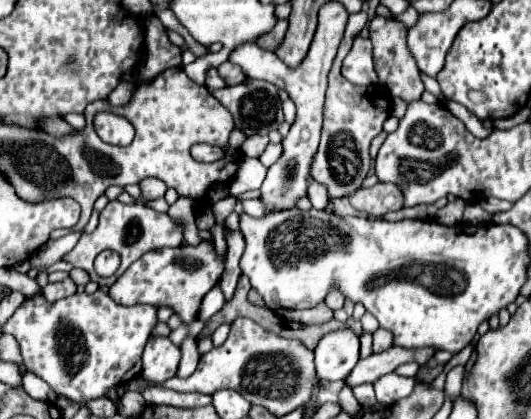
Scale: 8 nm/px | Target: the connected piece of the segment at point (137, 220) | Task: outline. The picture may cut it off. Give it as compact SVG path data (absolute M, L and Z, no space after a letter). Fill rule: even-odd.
M112 200L100 212L100 220L98 220L96 230L92 234L82 234L82 238L78 240L78 244L64 256L64 260L68 260L76 268L86 270L90 274L90 280L96 282L98 286L112 286L126 272L126 268L132 262L136 262L142 254L146 254L150 250L164 248L164 246L178 248L182 244L184 244L184 240L182 240L182 222L180 220L170 220L168 214L160 214L160 212L148 208L142 202L136 202L136 204L130 204L128 206L128 204L122 204L120 200ZM106 248L116 250L122 256L122 264L120 264L120 270L114 276L100 278L96 274L96 270L94 270L94 258L102 250L106 250Z

